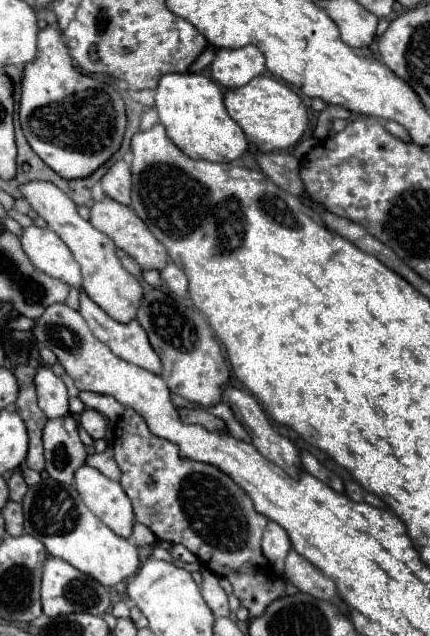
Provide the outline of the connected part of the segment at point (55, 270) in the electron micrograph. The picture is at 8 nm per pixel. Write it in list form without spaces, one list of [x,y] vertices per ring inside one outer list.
[[[29,226],[21,234],[21,244],[27,258],[37,270],[81,288],[81,270],[67,244],[49,228]]]

